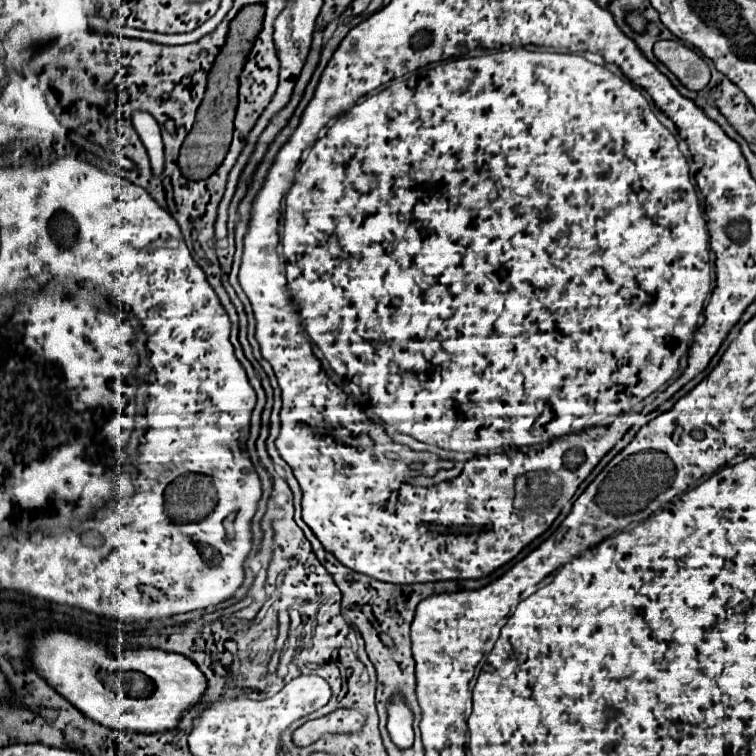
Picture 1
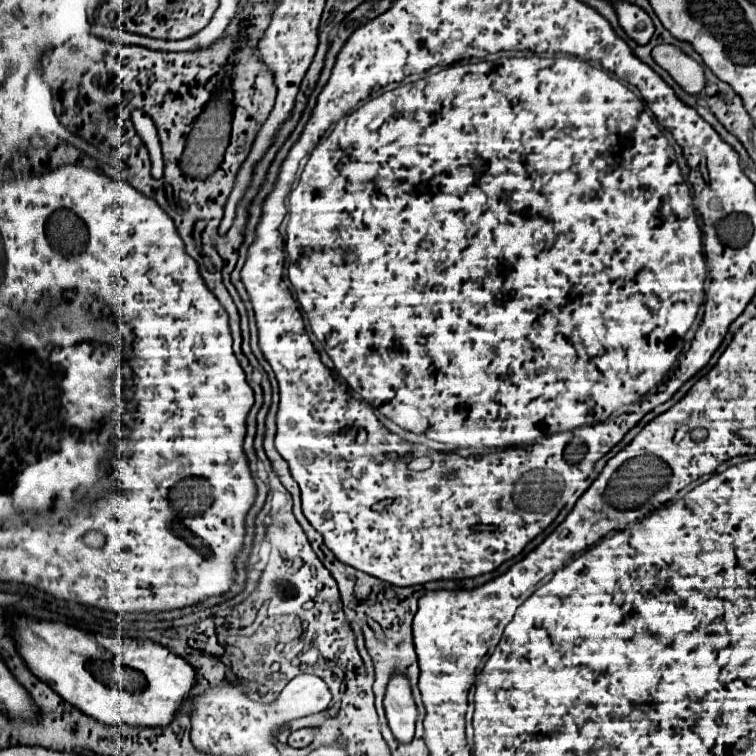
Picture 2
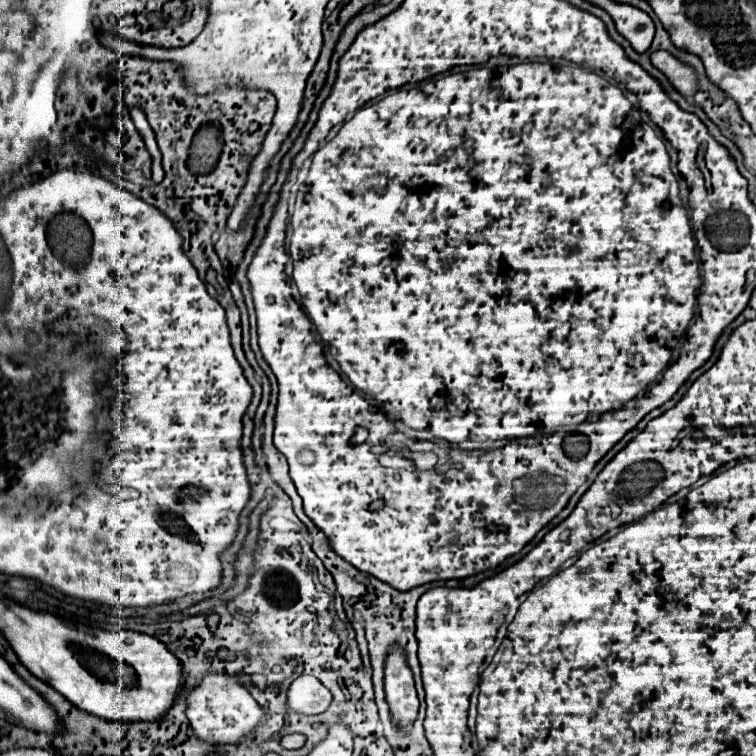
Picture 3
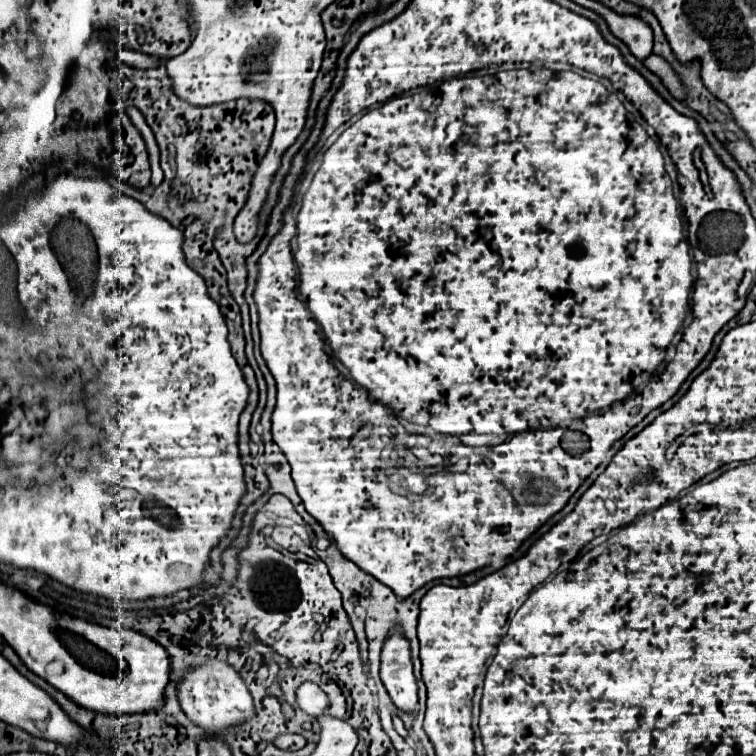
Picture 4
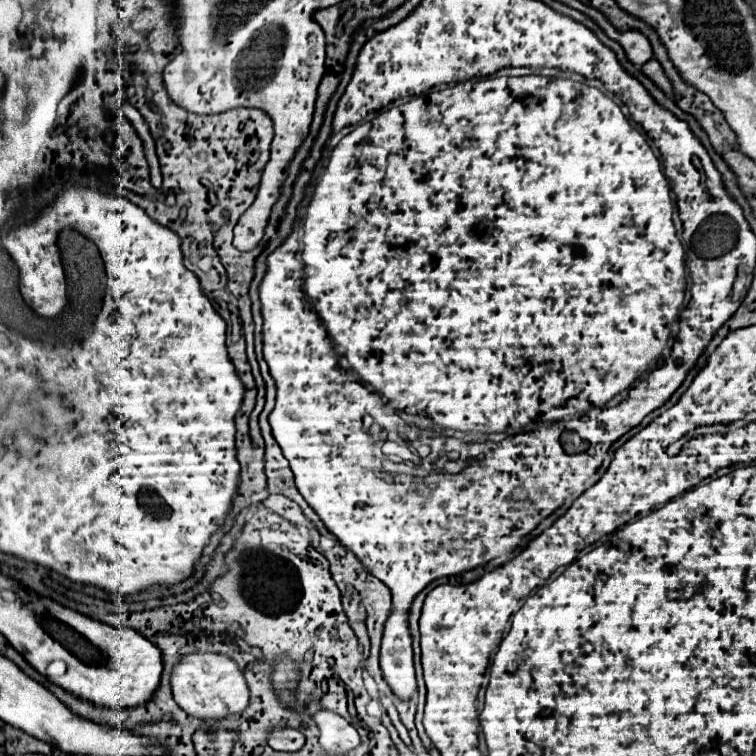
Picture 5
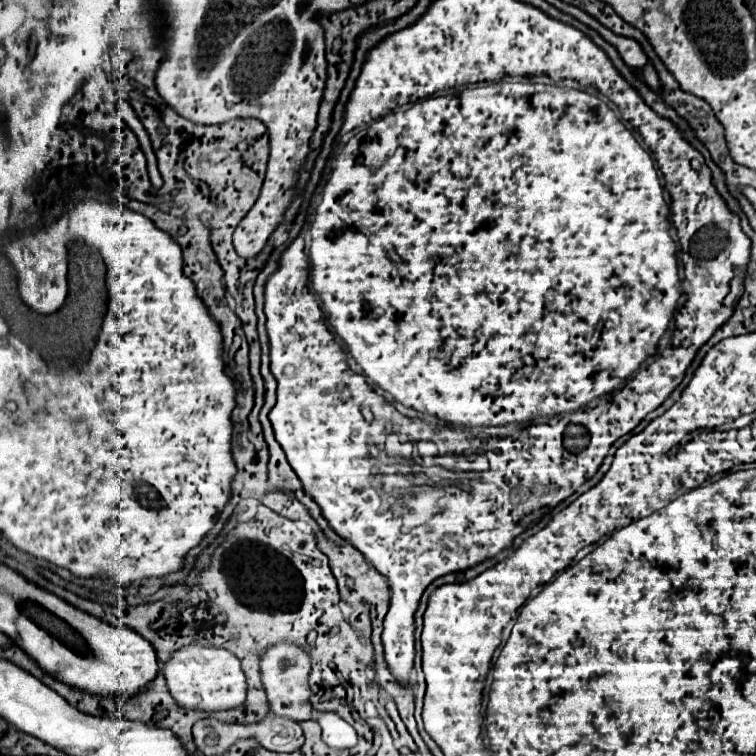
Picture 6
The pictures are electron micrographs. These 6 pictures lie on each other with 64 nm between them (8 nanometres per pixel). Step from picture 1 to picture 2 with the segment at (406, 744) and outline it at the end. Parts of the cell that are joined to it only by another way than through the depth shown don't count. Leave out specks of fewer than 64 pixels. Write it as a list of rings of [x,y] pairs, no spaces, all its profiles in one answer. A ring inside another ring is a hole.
[[[394,676],[386,688],[384,698],[388,726],[394,738],[402,744],[410,744],[414,738],[414,722],[416,722],[416,704],[412,700],[410,684],[402,676]]]

